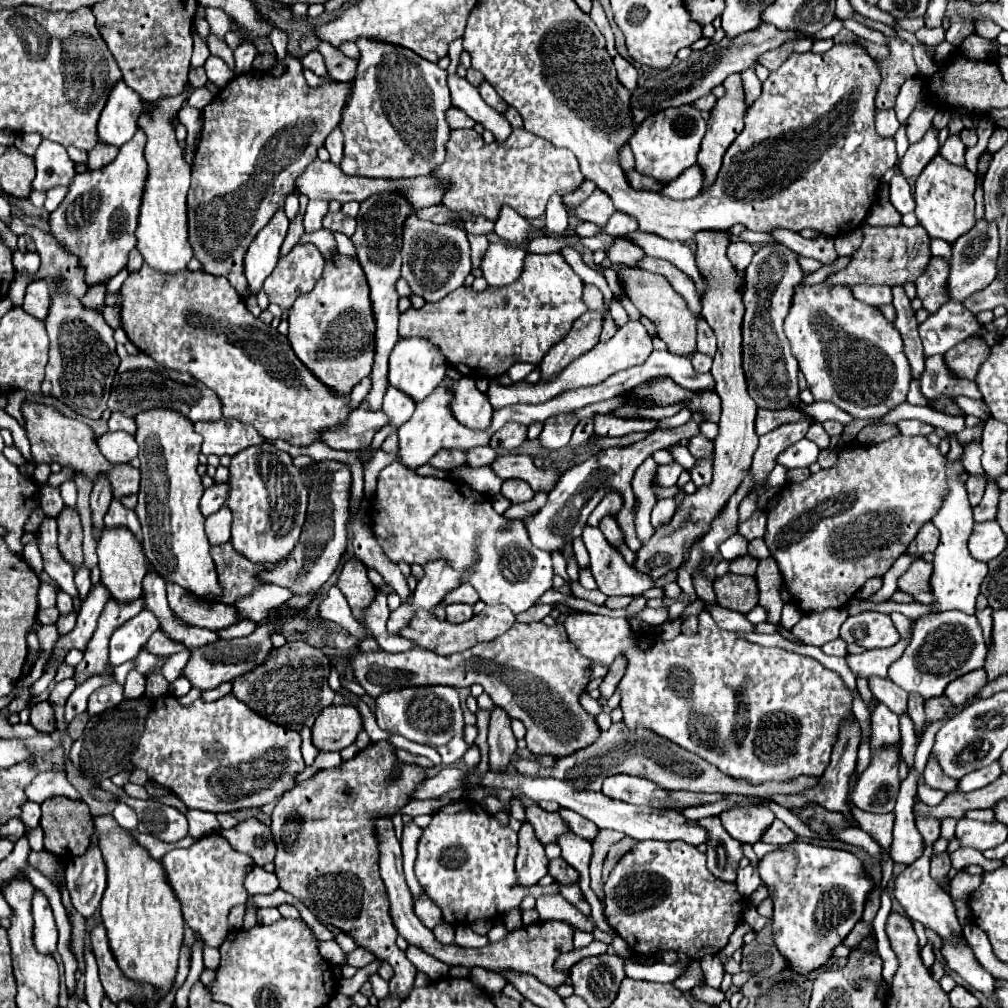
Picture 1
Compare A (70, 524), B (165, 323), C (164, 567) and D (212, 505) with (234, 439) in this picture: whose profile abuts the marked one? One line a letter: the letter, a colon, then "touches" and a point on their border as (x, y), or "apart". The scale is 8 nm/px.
A: apart
B: touches (245, 424)
C: touches (200, 435)
D: apart

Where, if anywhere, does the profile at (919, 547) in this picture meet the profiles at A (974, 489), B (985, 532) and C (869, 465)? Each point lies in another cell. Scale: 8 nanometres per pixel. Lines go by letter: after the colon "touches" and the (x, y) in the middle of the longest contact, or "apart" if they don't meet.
A: apart
B: apart
C: touches (916, 534)

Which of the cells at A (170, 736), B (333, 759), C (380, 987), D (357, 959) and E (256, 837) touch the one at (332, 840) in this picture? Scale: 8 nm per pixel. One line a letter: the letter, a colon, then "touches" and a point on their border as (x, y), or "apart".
A: touches (286, 790)
B: touches (318, 770)
C: touches (388, 987)
D: touches (369, 950)
E: touches (274, 842)

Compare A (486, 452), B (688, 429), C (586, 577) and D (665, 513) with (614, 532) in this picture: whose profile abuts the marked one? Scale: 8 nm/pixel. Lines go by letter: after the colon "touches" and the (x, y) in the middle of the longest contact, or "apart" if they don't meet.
A: apart
B: touches (623, 537)
C: apart
D: apart

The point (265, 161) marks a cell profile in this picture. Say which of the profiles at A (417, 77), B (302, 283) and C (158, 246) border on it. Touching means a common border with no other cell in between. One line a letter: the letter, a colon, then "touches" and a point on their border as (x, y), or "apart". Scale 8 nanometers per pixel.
A: touches (341, 113)
B: apart
C: touches (187, 215)

